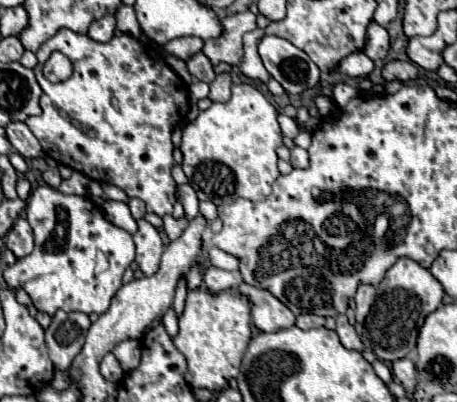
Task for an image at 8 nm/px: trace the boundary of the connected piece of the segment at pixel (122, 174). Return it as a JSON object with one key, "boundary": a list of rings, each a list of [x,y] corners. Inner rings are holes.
{"boundary":[[[60,29],[38,49],[36,57],[38,65],[34,67],[34,73],[42,87],[42,113],[38,117],[28,117],[26,125],[38,137],[42,151],[58,163],[84,173],[92,181],[112,183],[124,189],[128,197],[142,199],[148,207],[148,213],[156,213],[158,217],[172,213],[172,207],[176,203],[176,181],[170,175],[174,163],[174,145],[170,141],[170,133],[174,125],[178,125],[188,113],[188,89],[184,89],[184,81],[166,65],[166,59],[154,47],[144,45],[136,37],[126,33],[114,37],[108,43],[98,43],[88,35],[74,33],[70,29]],[[52,51],[62,51],[72,61],[74,73],[70,79],[50,83],[44,77],[42,67]]]}

